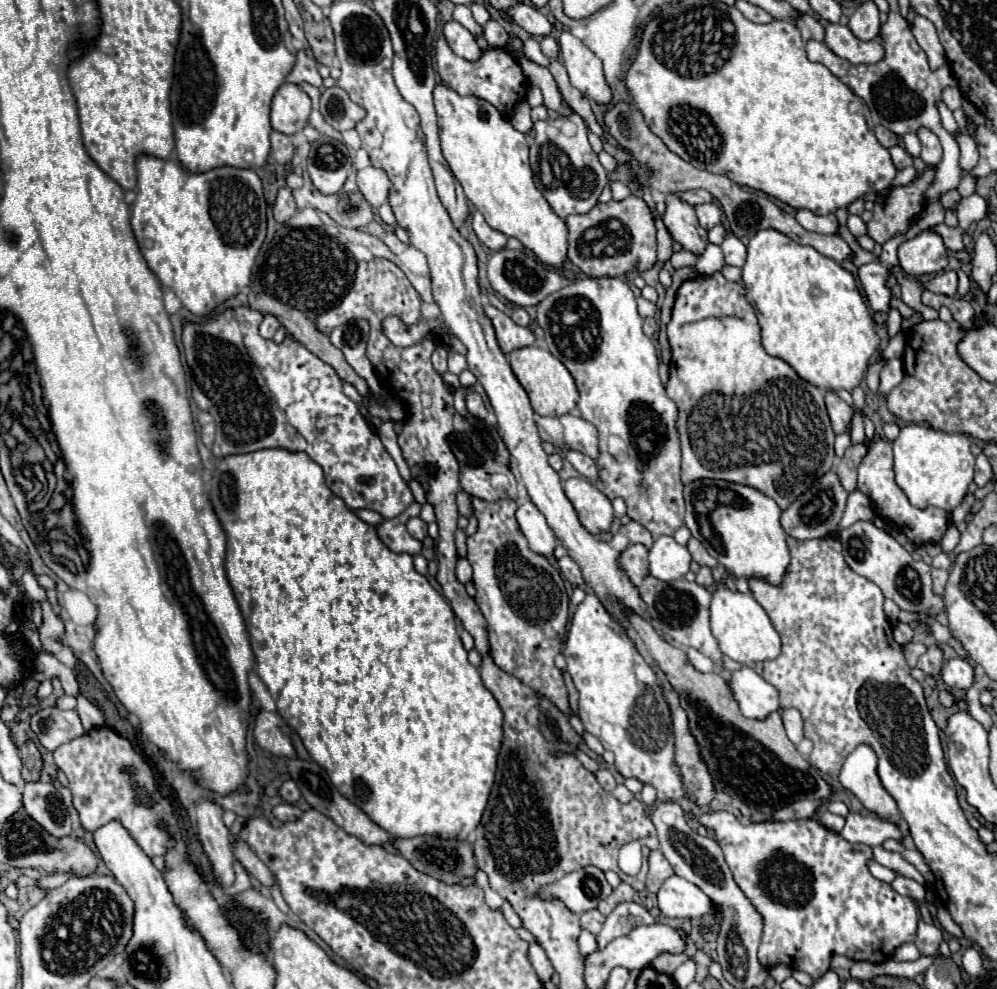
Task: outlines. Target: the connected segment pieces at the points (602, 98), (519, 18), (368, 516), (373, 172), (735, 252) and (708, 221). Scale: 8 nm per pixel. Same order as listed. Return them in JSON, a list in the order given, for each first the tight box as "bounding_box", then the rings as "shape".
[{"bounding_box":[559,31,611,103],"shape":[[[563,31],[559,37],[559,51],[563,57],[563,65],[567,67],[571,85],[577,87],[587,99],[597,103],[611,101],[611,89],[605,83],[601,59],[575,35]]]},{"bounding_box":[509,3,553,37],"shape":[[[521,3],[521,5],[513,7],[513,11],[509,11],[509,13],[511,13],[513,21],[515,21],[521,29],[525,29],[529,35],[533,35],[533,37],[547,37],[547,35],[551,33],[551,29],[553,29],[553,25],[547,21],[547,17],[541,15],[541,13],[539,13],[535,7],[531,7],[531,5]]]},{"bounding_box":[355,509,384,526],"shape":[[[359,509],[359,511],[355,511],[355,513],[357,513],[365,523],[369,523],[369,525],[376,526],[384,521],[379,513],[371,511],[371,509]]]},{"bounding_box":[357,165,391,207],"shape":[[[373,165],[357,171],[357,185],[373,207],[381,207],[391,191],[391,179],[387,177],[387,173]]]},{"bounding_box":[721,233,747,267],"shape":[[[727,233],[723,243],[721,243],[721,249],[725,253],[725,261],[729,265],[735,265],[735,267],[743,267],[745,265],[745,257],[747,257],[747,247],[733,235],[733,233]]]},{"bounding_box":[695,203,721,231],"shape":[[[715,203],[695,205],[695,211],[697,211],[697,219],[699,219],[701,227],[707,229],[707,231],[721,221],[721,211],[719,211],[719,207]]]}]

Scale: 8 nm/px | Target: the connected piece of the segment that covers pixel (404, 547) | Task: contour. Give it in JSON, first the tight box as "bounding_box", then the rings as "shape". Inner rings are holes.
{"bounding_box":[377,501,421,555],"shape":[[[415,501],[409,505],[409,509],[393,519],[387,519],[383,525],[377,527],[377,533],[381,537],[381,541],[395,553],[409,553],[409,555],[419,555],[421,553],[421,541],[417,541],[415,537],[411,537],[405,529],[405,521],[413,515],[419,515],[421,505]]]}

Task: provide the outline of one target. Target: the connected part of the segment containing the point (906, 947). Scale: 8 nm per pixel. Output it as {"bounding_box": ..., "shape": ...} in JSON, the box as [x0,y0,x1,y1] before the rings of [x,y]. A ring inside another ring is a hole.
{"bounding_box":[893,943,921,961],"shape":[[[903,943],[901,947],[897,947],[897,951],[893,953],[893,961],[917,961],[921,957],[921,953],[917,951],[915,943]]]}

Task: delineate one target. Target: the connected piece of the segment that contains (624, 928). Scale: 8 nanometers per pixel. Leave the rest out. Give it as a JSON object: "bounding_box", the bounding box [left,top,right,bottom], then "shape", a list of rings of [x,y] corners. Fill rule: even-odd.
{"bounding_box":[597,901,655,947],"shape":[[[625,901],[617,903],[617,907],[607,915],[605,925],[597,937],[599,947],[605,947],[605,943],[613,941],[619,935],[627,935],[631,929],[639,925],[653,925],[655,917],[639,903],[635,901]]]}

